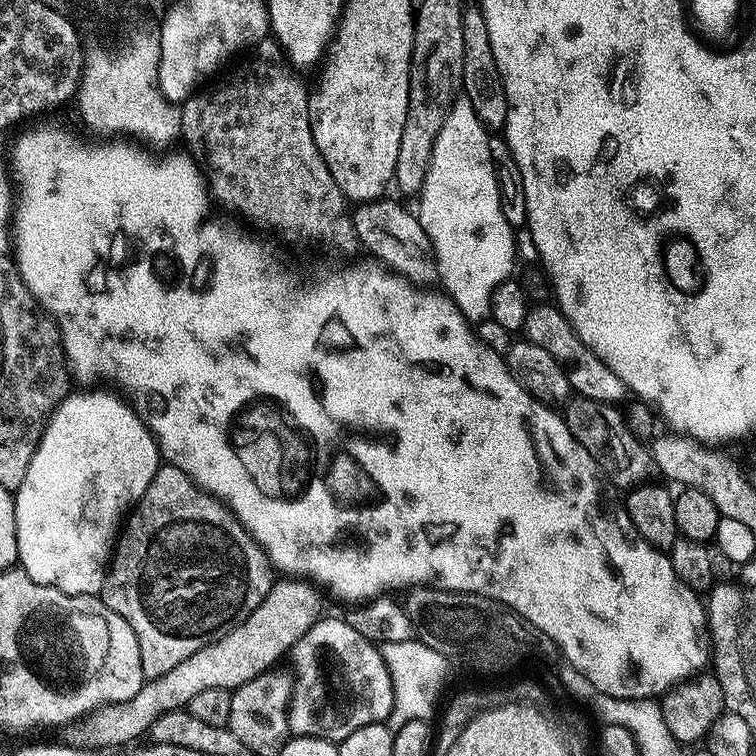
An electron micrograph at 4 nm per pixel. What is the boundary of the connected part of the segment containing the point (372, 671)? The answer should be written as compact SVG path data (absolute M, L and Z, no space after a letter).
M321 618L296 643L294 695L288 705L292 736L313 736L333 742L345 740L362 726L387 721L394 706L394 690L381 649L362 638L342 618Z

